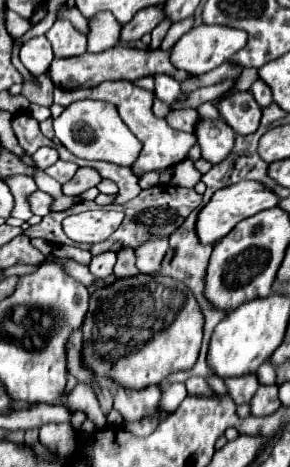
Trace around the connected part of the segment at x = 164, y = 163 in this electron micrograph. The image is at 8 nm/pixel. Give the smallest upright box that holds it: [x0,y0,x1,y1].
[54,81,197,177]

